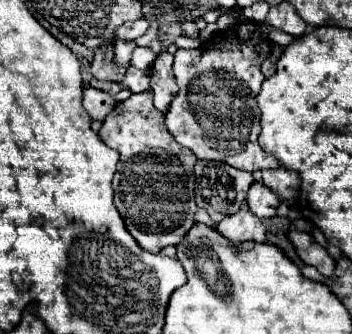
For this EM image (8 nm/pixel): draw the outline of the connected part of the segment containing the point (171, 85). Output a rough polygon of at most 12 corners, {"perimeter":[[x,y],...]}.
{"perimeter":[[162,51],[152,69],[154,107],[166,111],[178,93],[172,55]]}

